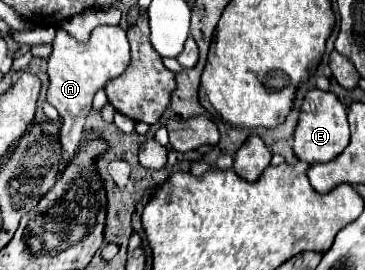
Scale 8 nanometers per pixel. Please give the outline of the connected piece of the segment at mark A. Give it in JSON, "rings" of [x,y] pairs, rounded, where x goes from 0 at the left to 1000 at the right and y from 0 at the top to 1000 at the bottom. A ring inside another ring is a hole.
{"rings":[[[266,96],[249,119],[238,163],[211,156],[178,111],[156,111],[145,193],[134,215],[134,326],[129,378],[156,400],[173,437],[167,467],[167,541],[173,541],[173,607],[195,593],[205,556],[222,533],[222,496],[233,467],[233,430],[249,407],[255,348],[282,326],[299,296],[332,281],[353,237],[353,156],[342,111],[326,96]]]}

